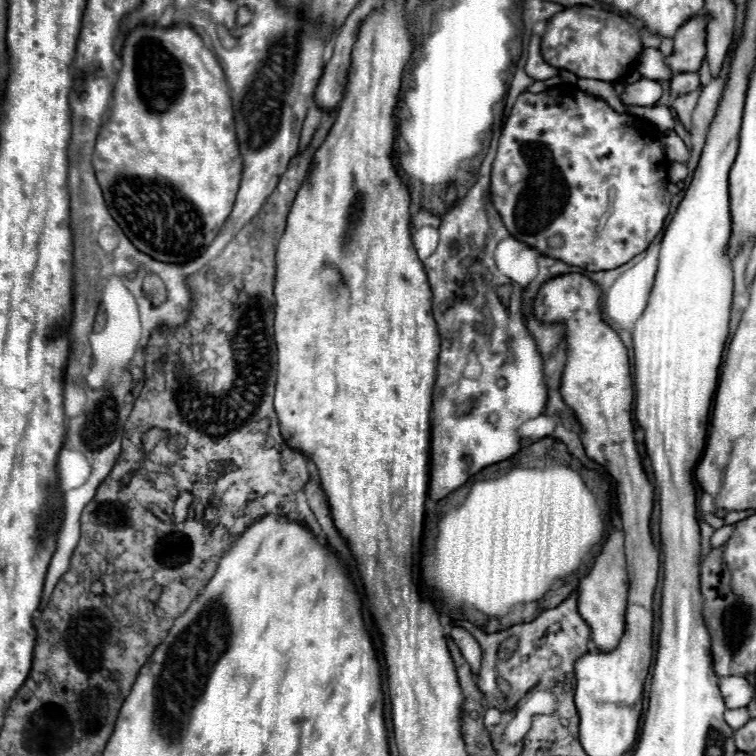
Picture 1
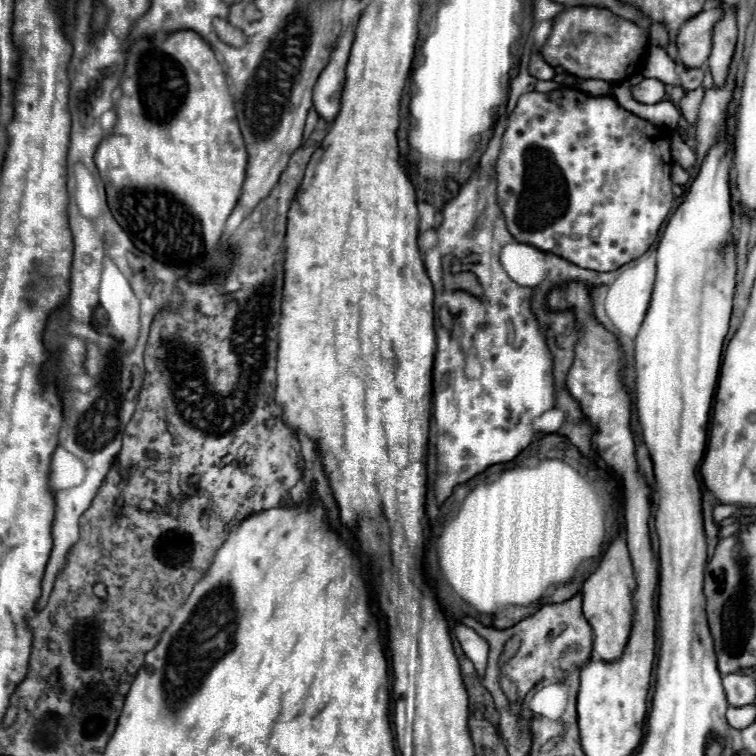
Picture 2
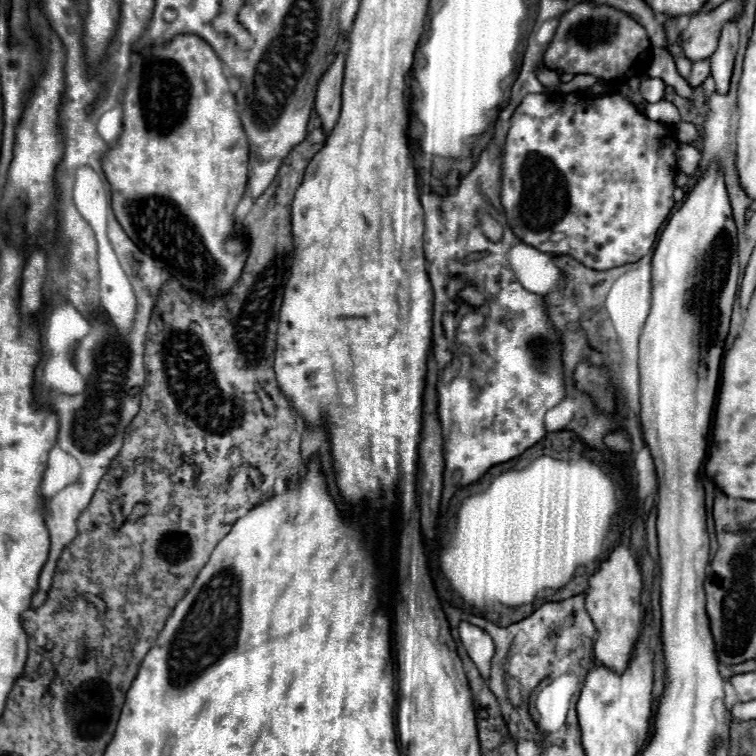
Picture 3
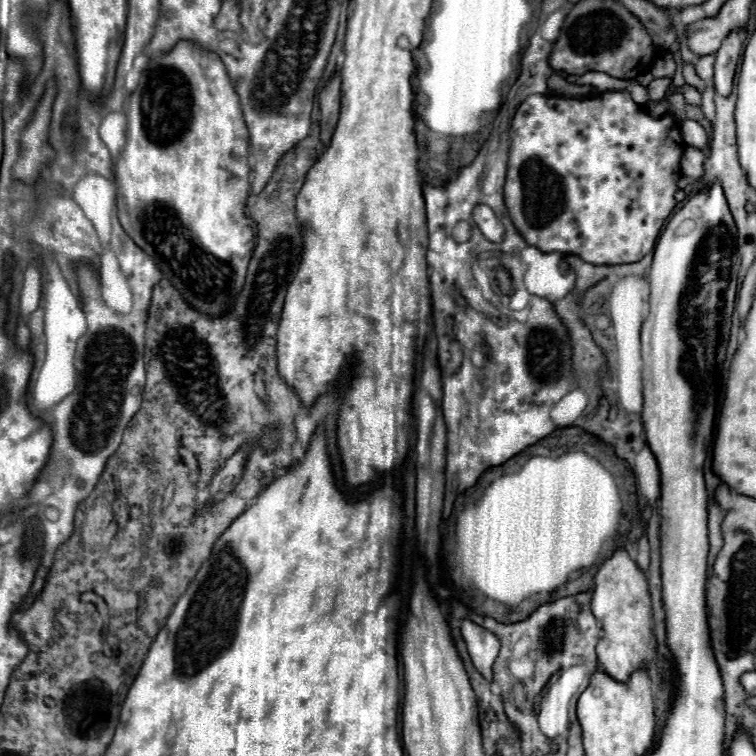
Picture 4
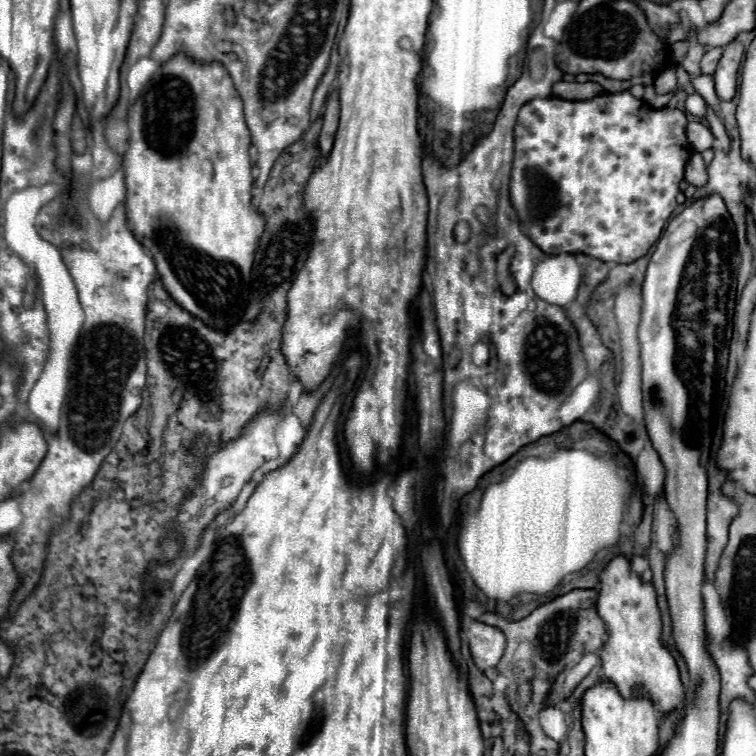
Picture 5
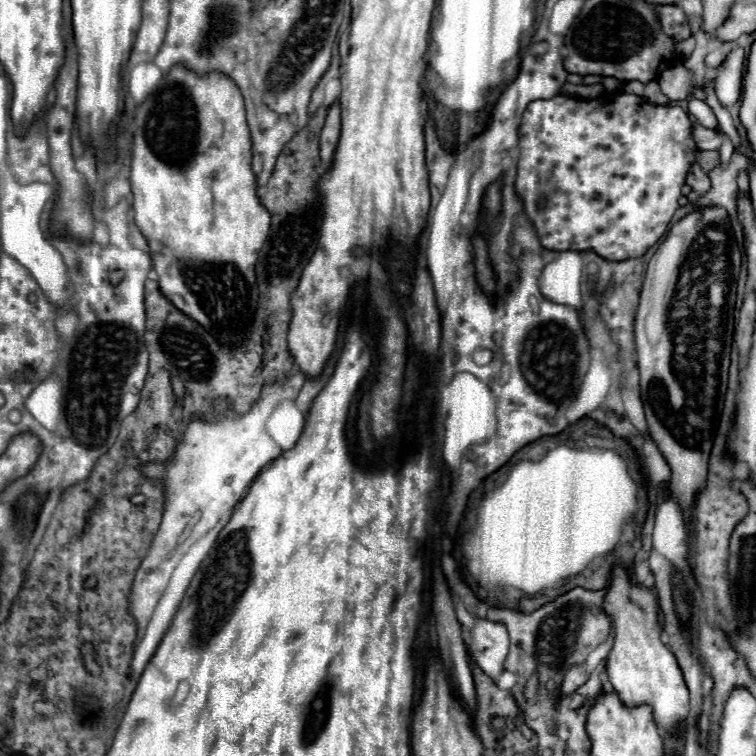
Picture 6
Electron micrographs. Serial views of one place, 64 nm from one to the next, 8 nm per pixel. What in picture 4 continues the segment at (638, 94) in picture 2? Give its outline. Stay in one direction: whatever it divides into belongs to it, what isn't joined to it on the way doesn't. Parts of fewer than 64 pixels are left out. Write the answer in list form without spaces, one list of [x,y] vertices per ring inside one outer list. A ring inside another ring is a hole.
[[[656,78],[656,80],[652,80],[652,82],[646,86],[650,100],[660,102],[660,100],[664,98],[664,94],[666,94],[666,90],[668,90],[670,84],[672,84],[670,78]]]

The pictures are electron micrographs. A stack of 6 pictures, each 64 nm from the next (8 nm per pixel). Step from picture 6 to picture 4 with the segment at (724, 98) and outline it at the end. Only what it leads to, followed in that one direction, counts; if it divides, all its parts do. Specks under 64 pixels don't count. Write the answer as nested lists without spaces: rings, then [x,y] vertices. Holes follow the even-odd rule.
[[[732,30],[724,38],[720,50],[716,52],[714,88],[716,88],[716,94],[720,94],[720,96],[728,96],[732,92],[732,80],[734,80],[734,70],[738,64],[740,48],[742,48],[742,42],[738,36],[738,30]]]

